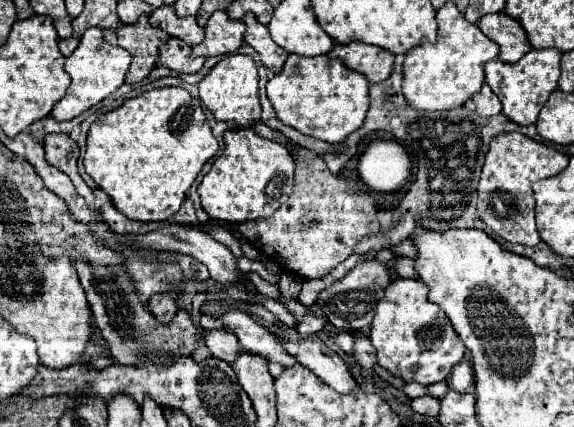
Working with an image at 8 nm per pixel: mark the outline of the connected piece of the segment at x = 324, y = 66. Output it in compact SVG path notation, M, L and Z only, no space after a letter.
M289 55L283 71L267 83L267 97L285 125L321 141L339 143L363 125L369 109L367 89L369 81L337 59Z

